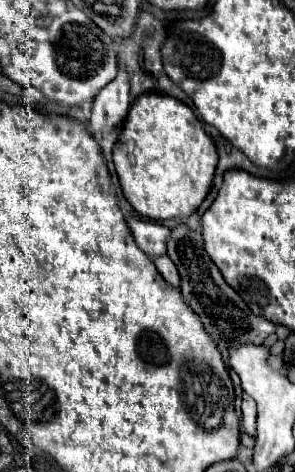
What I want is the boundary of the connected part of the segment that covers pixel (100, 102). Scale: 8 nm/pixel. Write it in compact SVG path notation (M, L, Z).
M124 66L118 68L116 80L106 84L94 100L90 132L112 132L122 126L130 108L130 84Z

